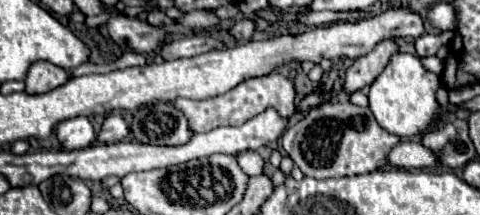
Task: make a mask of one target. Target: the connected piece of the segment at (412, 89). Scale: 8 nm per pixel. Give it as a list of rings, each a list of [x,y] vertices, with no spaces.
[[[398,53],[382,75],[370,85],[370,111],[374,113],[380,127],[398,137],[414,137],[428,131],[428,127],[438,119],[440,105],[436,101],[436,89],[440,79],[426,71],[418,57],[410,53]]]

